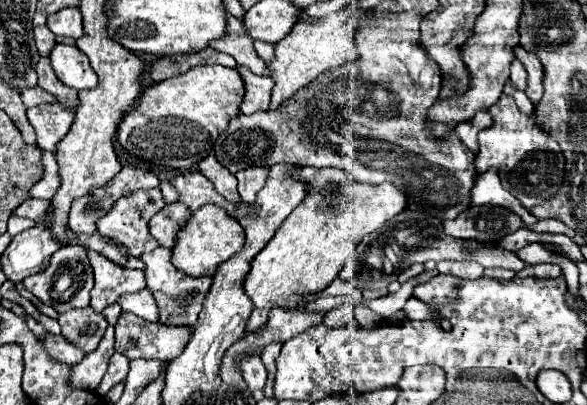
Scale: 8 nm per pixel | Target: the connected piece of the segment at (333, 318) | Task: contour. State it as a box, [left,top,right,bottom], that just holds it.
[322,304,356,328]

